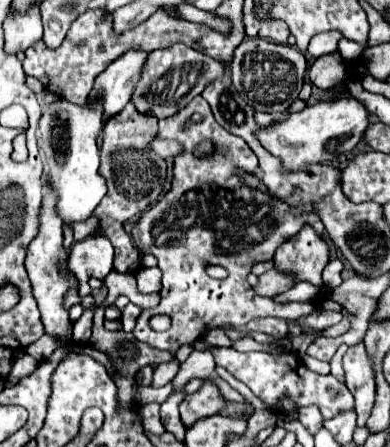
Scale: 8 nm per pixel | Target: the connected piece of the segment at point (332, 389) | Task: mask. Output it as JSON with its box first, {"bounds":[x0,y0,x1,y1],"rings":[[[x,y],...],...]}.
{"bounds":[213,347,353,419],"rings":[[[219,347],[213,351],[215,363],[225,367],[231,375],[235,375],[239,381],[243,381],[271,411],[279,409],[281,397],[289,397],[289,401],[301,409],[303,405],[317,405],[323,419],[331,419],[333,415],[339,415],[341,411],[353,411],[353,395],[349,395],[349,389],[337,381],[333,375],[319,375],[311,369],[307,369],[299,357],[293,351],[283,353],[239,353],[233,347]]]}

